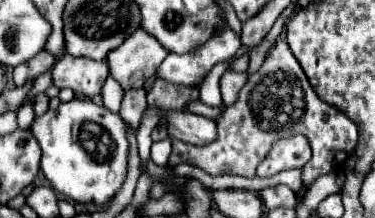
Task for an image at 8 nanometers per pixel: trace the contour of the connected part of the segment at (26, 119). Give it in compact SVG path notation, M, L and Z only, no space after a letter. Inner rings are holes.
M29 103L29 105L25 105L25 107L19 109L19 113L17 113L17 125L21 129L29 129L31 123L33 123L33 105Z

